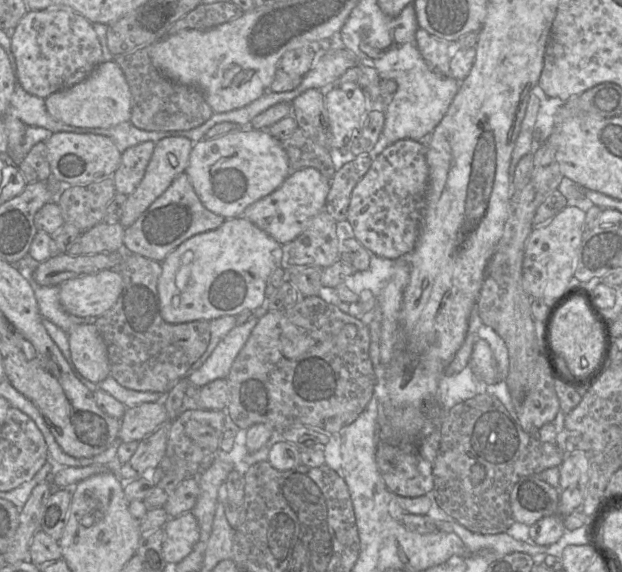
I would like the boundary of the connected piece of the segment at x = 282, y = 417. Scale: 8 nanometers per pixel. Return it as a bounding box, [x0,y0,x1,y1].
[225,296,377,433]

